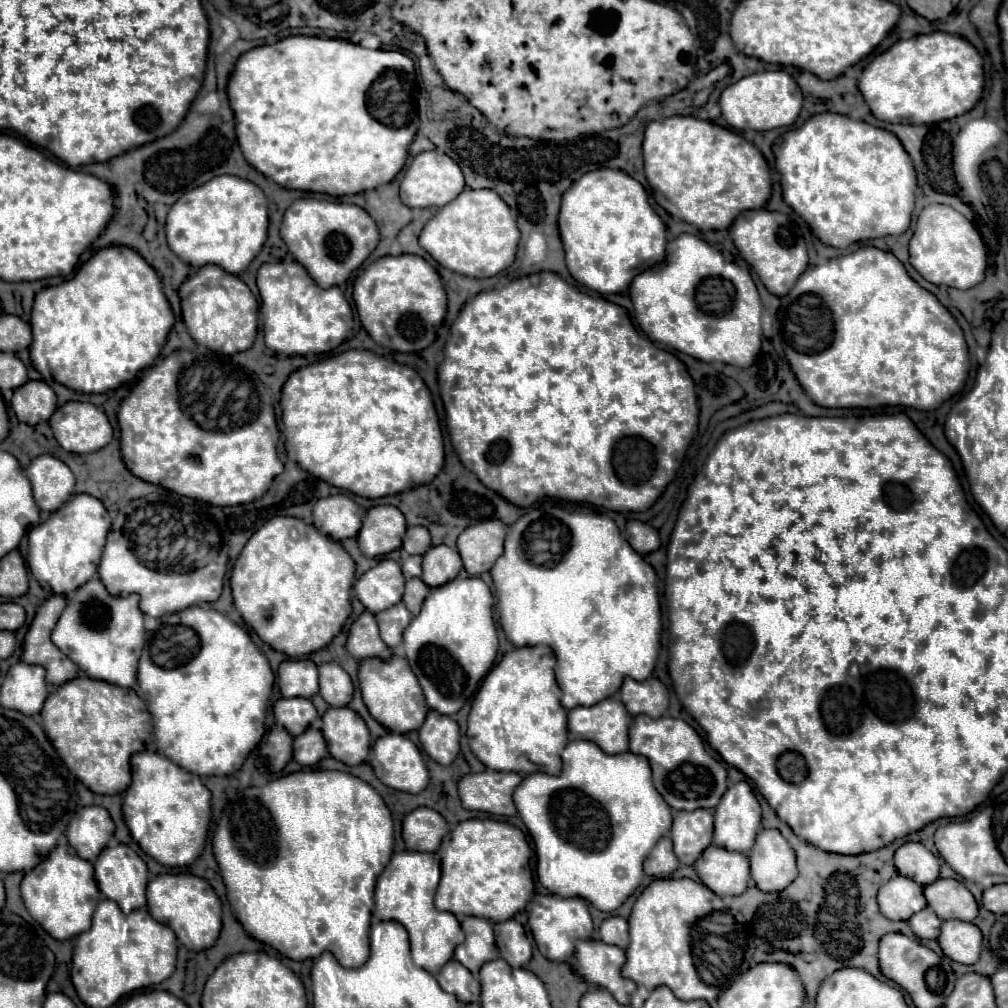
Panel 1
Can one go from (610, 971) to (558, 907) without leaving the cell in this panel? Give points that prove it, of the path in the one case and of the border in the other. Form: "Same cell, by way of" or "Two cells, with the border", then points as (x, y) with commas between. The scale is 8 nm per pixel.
Two cells, with the border (572, 963), (575, 954), (576, 944), (580, 940), (591, 940), (595, 937)

